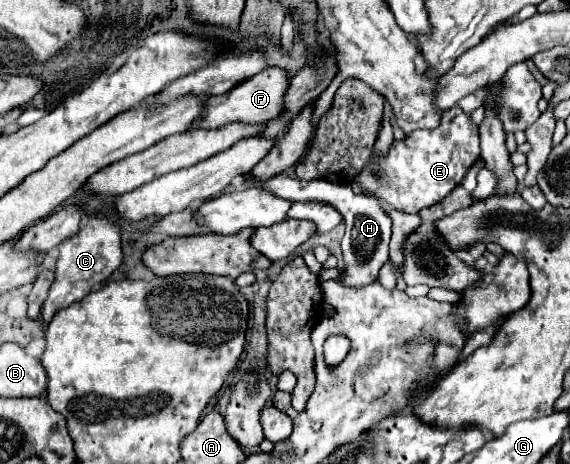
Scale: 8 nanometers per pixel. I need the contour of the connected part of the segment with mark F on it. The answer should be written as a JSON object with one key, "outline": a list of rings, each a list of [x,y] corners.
{"outline":[[[266,68],[258,72],[256,76],[242,80],[236,88],[222,96],[208,96],[204,100],[204,108],[200,116],[190,124],[190,128],[220,128],[222,124],[232,124],[232,122],[244,122],[244,124],[264,124],[272,118],[276,118],[282,112],[282,96],[288,90],[288,76],[284,70],[278,68]]]}

